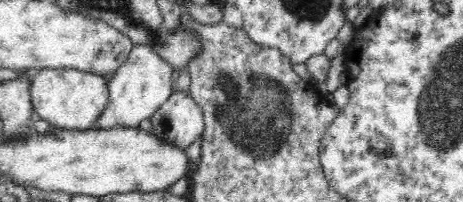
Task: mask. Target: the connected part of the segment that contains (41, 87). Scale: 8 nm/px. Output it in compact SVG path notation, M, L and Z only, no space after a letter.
M47 68L35 70L30 81L29 93L35 117L48 121L57 129L90 129L103 114L109 99L109 81L99 74Z

